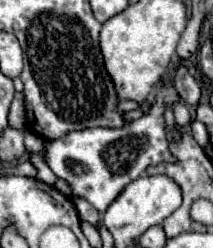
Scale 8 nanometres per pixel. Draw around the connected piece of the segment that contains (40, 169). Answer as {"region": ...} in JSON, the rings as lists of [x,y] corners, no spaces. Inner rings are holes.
{"region":[[[30,155],[30,163],[36,167],[36,179],[38,179],[38,181],[44,181],[44,183],[48,183],[48,185],[54,185],[54,183],[56,183],[58,177],[50,171],[50,167],[48,167],[44,161],[40,161],[38,155]]]}

